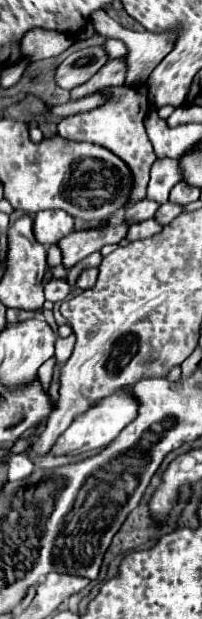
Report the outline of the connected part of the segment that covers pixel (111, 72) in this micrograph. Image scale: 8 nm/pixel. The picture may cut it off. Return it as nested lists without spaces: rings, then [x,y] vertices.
[[[124,59],[108,61],[104,65],[104,69],[100,69],[88,83],[72,89],[70,91],[70,99],[82,99],[82,97],[98,93],[98,91],[102,91],[106,87],[124,85],[124,79],[126,79],[126,63],[124,63]]]

